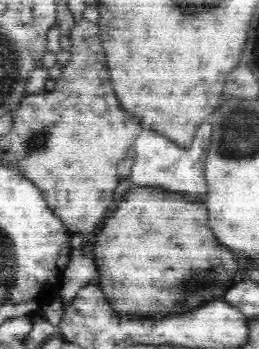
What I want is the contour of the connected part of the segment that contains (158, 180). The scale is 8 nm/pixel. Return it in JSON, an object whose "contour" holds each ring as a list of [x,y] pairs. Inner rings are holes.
{"contour":[[[201,124],[197,128],[195,140],[191,146],[181,148],[169,140],[166,136],[161,136],[153,130],[143,130],[141,136],[135,142],[136,155],[133,162],[133,174],[131,182],[133,186],[149,186],[149,188],[169,188],[173,192],[181,192],[183,197],[199,198],[203,194],[207,194],[208,188],[205,178],[205,167],[208,150],[212,142],[211,126],[209,124]]]}

